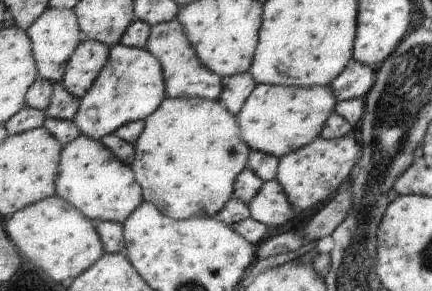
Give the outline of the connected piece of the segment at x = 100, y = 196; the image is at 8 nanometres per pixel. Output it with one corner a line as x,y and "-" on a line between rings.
82,135
63,147
57,179
57,195
74,205
90,221
122,225
143,205
143,187
132,167
125,165
101,141

